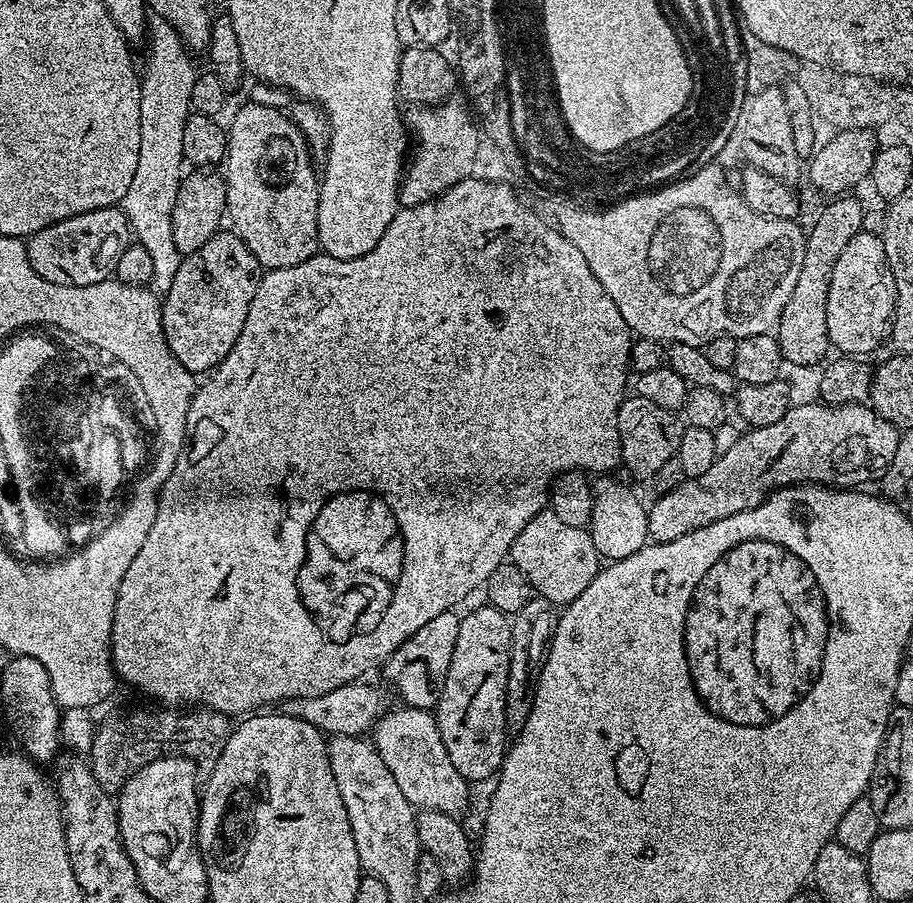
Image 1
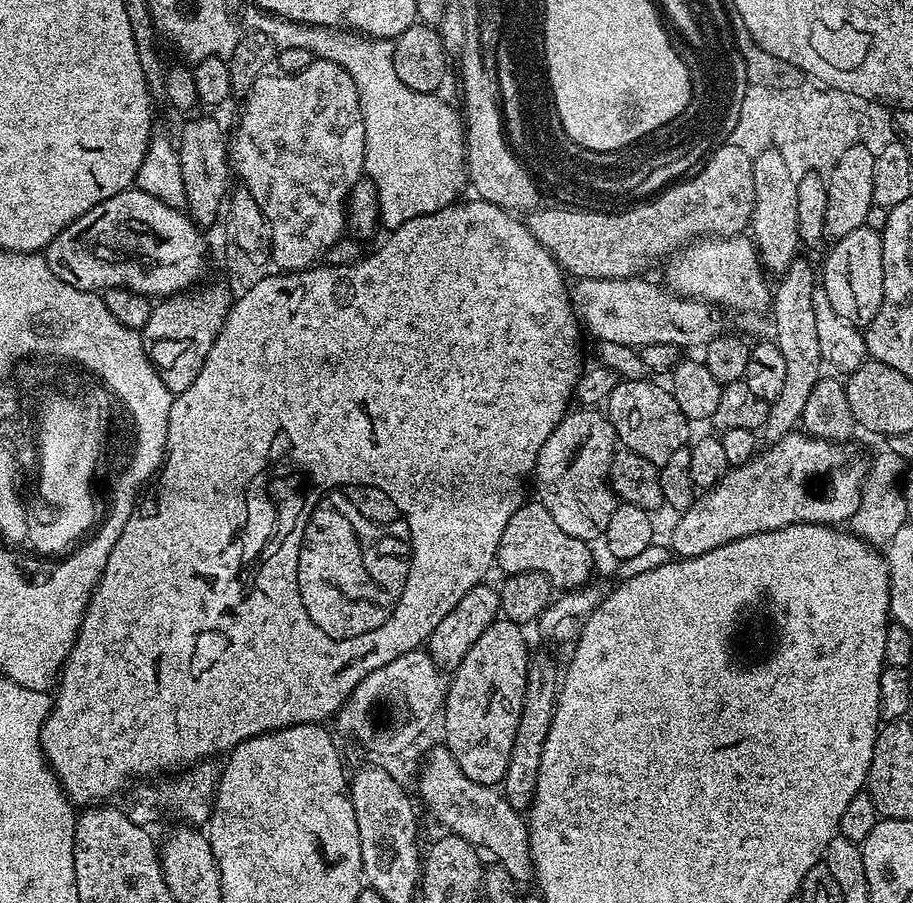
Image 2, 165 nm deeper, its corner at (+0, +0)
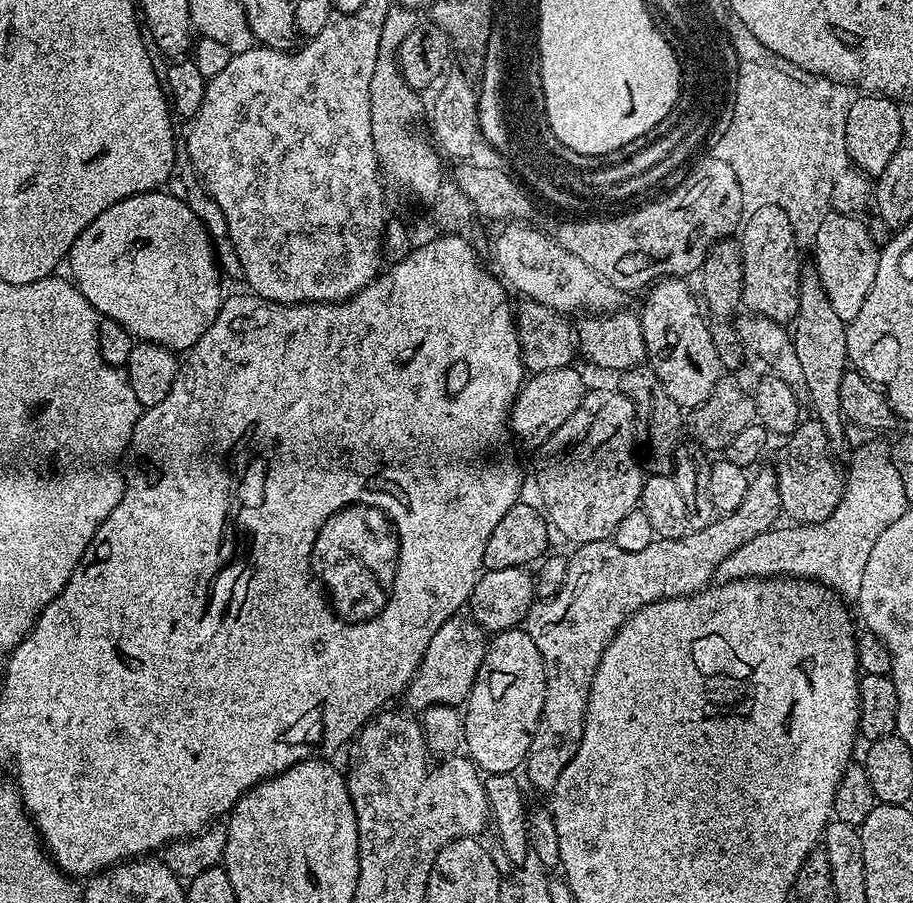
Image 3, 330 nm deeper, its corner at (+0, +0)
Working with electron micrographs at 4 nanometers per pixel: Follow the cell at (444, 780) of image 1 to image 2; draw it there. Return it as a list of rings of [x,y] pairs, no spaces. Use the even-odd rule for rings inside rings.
[[[440,746],[430,758],[430,762],[427,764],[426,768],[422,772],[422,776],[420,778],[420,782],[418,784],[418,788],[420,790],[420,796],[428,808],[429,812],[446,828],[447,831],[451,835],[456,835],[458,837],[466,838],[470,843],[477,843],[478,846],[483,850],[485,853],[488,853],[492,856],[497,856],[498,858],[504,859],[504,864],[508,866],[508,869],[511,869],[514,876],[520,877],[522,880],[525,880],[525,877],[529,875],[529,867],[528,867],[528,860],[532,856],[530,845],[528,843],[528,826],[525,820],[525,817],[521,815],[517,809],[514,809],[510,806],[510,802],[504,795],[502,795],[493,785],[491,784],[479,784],[478,782],[473,782],[470,778],[466,778],[466,774],[462,774],[461,768],[457,766],[457,763],[454,762],[452,756],[449,754],[447,747]]]

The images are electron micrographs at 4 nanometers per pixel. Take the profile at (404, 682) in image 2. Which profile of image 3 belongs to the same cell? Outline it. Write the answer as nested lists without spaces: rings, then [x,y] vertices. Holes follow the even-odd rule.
[[[457,614],[442,622],[442,626],[438,626],[438,634],[430,638],[430,646],[426,646],[420,671],[412,677],[402,693],[402,700],[409,704],[407,707],[423,710],[435,704],[463,705],[476,681],[487,641],[484,630],[467,615]]]

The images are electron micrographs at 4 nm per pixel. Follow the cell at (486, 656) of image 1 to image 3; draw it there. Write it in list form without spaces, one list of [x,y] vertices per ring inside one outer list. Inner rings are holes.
[[[523,627],[495,633],[487,641],[476,681],[462,708],[462,744],[465,749],[468,747],[466,755],[481,773],[512,774],[527,761],[542,702],[546,702],[546,670],[530,634]]]

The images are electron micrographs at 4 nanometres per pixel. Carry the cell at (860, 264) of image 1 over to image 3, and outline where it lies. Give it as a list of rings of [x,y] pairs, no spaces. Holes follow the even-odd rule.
[[[829,214],[818,226],[814,237],[815,270],[821,276],[821,284],[835,313],[846,322],[858,318],[858,310],[862,310],[870,286],[874,286],[874,274],[880,261],[878,245],[870,238],[867,227],[858,220],[855,215]]]

